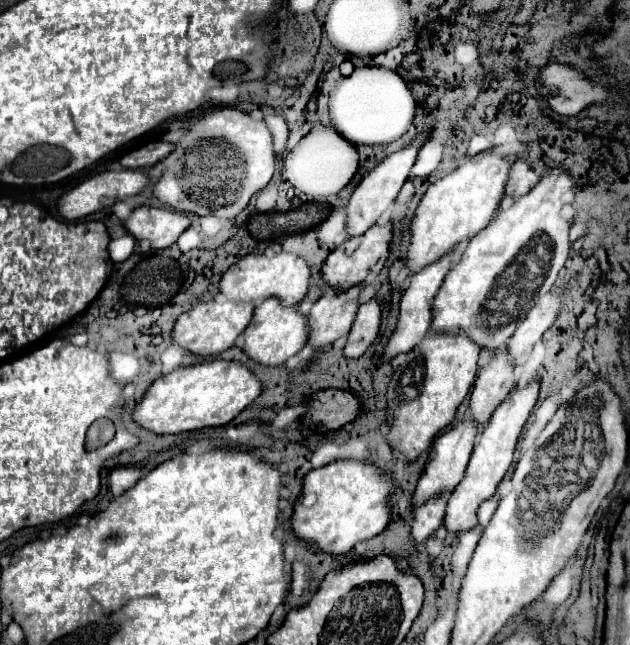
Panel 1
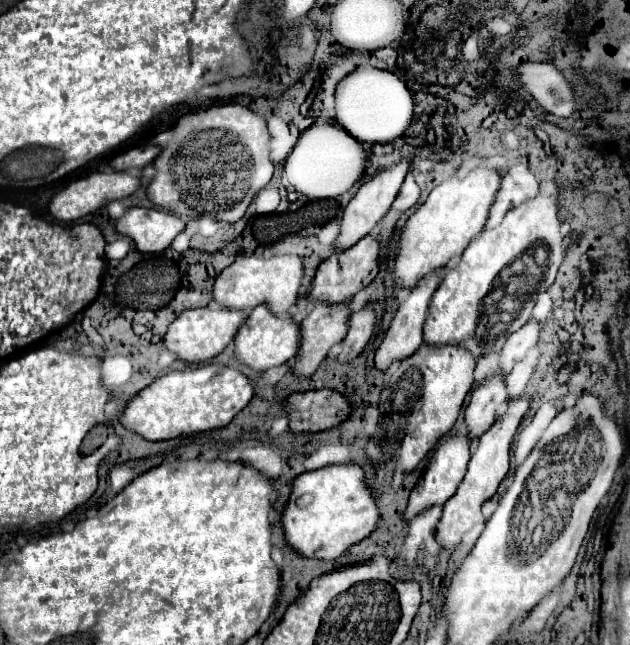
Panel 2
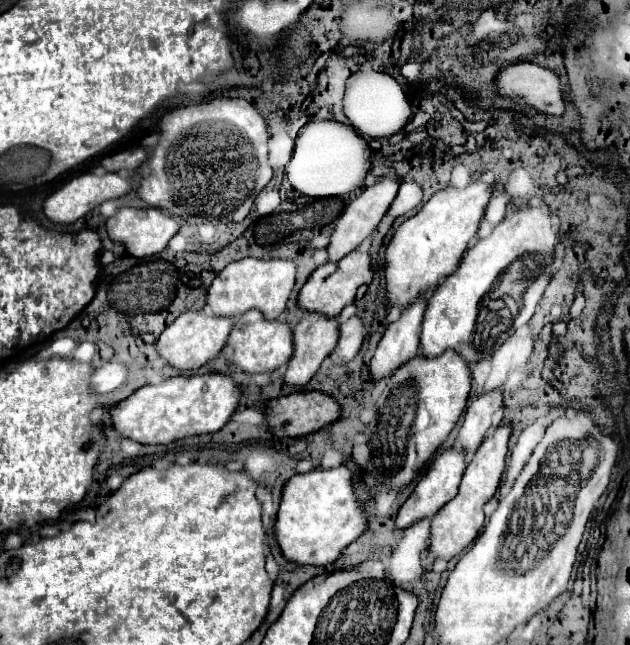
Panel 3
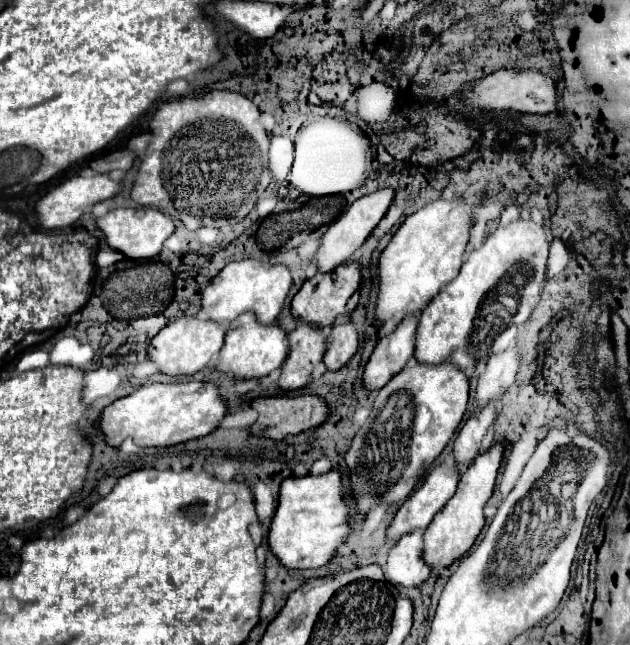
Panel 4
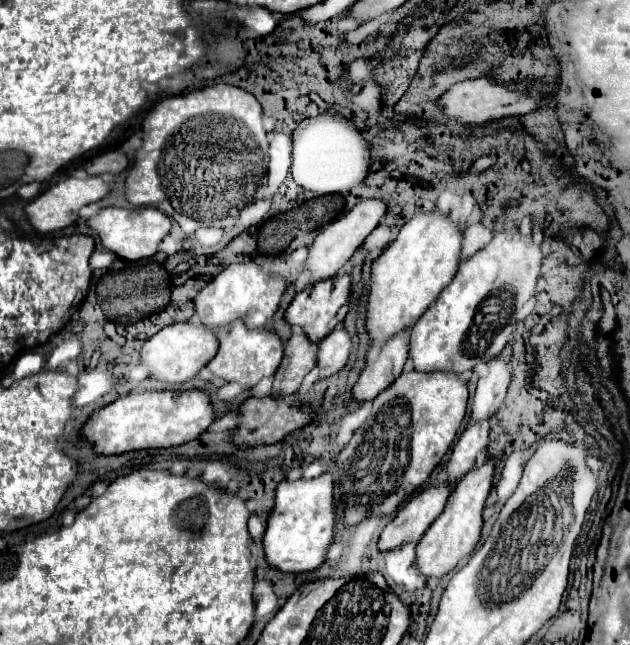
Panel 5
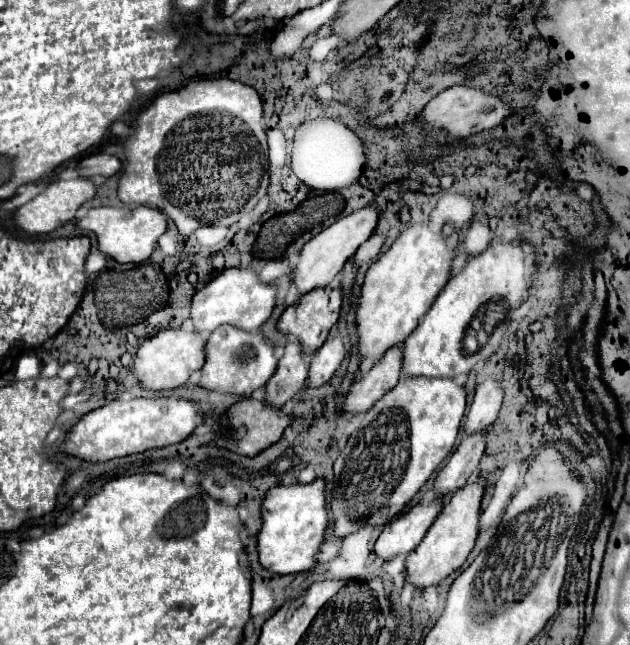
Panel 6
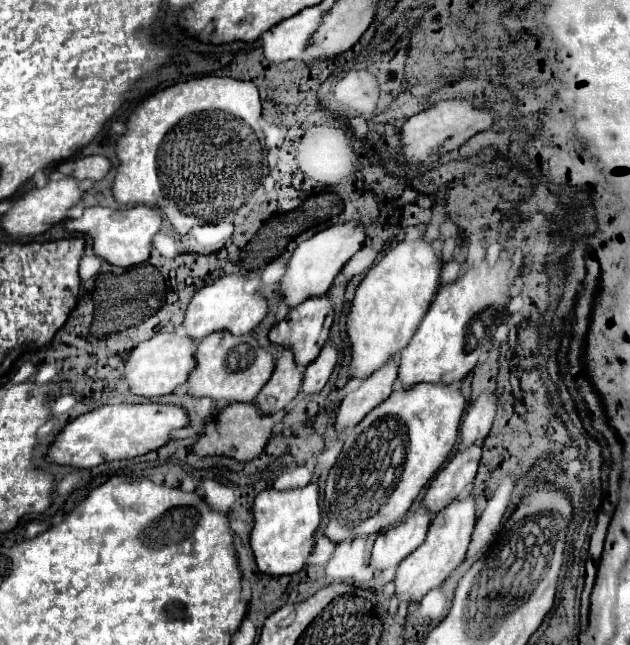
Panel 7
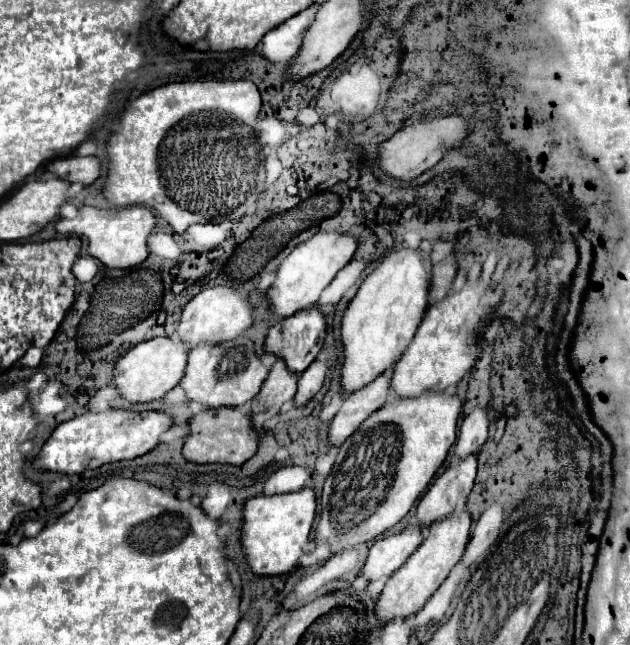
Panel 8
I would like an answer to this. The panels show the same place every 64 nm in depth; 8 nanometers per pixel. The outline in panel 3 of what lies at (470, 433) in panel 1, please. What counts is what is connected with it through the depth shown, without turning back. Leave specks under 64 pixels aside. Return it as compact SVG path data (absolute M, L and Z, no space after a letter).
M454 446L454 448L438 454L434 458L434 462L430 464L430 468L426 470L426 474L416 484L410 498L400 506L398 516L396 516L396 528L404 530L404 528L408 528L408 526L412 526L424 518L434 516L446 502L450 502L458 494L458 484L462 480L464 470L466 470L466 452L460 446Z

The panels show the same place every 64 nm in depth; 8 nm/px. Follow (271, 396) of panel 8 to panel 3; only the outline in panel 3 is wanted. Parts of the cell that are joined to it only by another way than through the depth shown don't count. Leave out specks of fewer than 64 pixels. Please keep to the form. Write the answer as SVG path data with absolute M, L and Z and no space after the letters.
M308 314L294 328L294 354L284 374L284 384L304 386L318 372L322 360L332 352L338 338L338 320Z

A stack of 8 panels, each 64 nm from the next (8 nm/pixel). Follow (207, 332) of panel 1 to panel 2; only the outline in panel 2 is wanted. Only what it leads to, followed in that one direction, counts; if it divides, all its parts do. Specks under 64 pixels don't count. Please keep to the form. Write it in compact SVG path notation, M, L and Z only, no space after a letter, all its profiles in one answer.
M206 306L206 308L194 308L182 312L170 326L168 332L162 338L162 344L168 352L176 354L182 362L208 362L216 358L230 342L232 336L238 332L240 324L244 324L248 310L228 310L220 306Z

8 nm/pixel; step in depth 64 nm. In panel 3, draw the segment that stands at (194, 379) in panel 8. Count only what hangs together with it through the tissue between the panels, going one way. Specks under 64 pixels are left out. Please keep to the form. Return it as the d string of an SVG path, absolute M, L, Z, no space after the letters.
M248 310L246 314L242 314L234 322L226 346L232 352L228 362L232 366L240 368L242 372L248 372L248 374L270 372L270 370L276 370L276 368L284 366L290 360L290 356L294 352L292 328L286 322L282 322L282 320L272 320L272 322L266 320L258 310Z

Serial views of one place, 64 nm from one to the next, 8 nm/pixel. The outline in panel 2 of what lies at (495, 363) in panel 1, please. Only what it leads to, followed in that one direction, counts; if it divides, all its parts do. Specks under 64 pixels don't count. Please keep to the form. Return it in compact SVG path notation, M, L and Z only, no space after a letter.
M494 374L480 388L472 392L470 404L466 406L464 412L464 422L470 440L476 440L478 436L482 436L484 430L488 430L494 424L496 410L506 400L508 400L508 392L502 374Z

